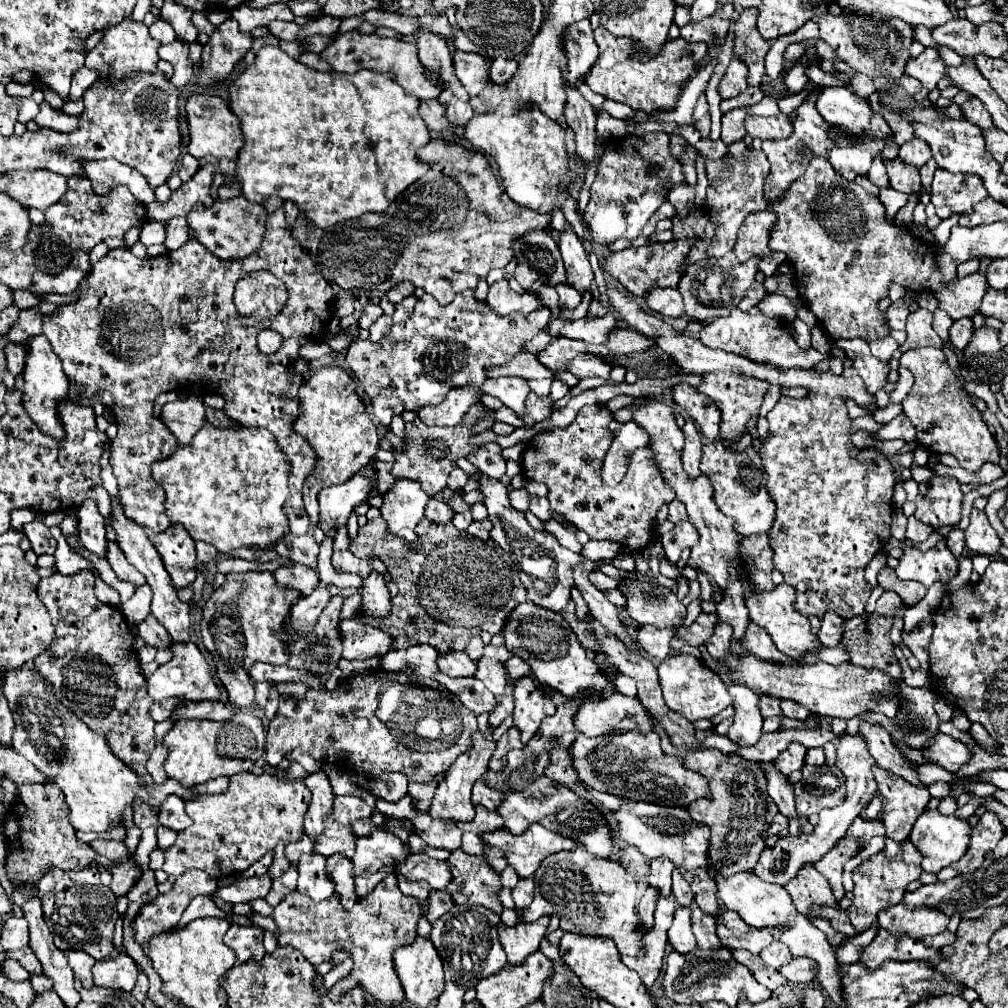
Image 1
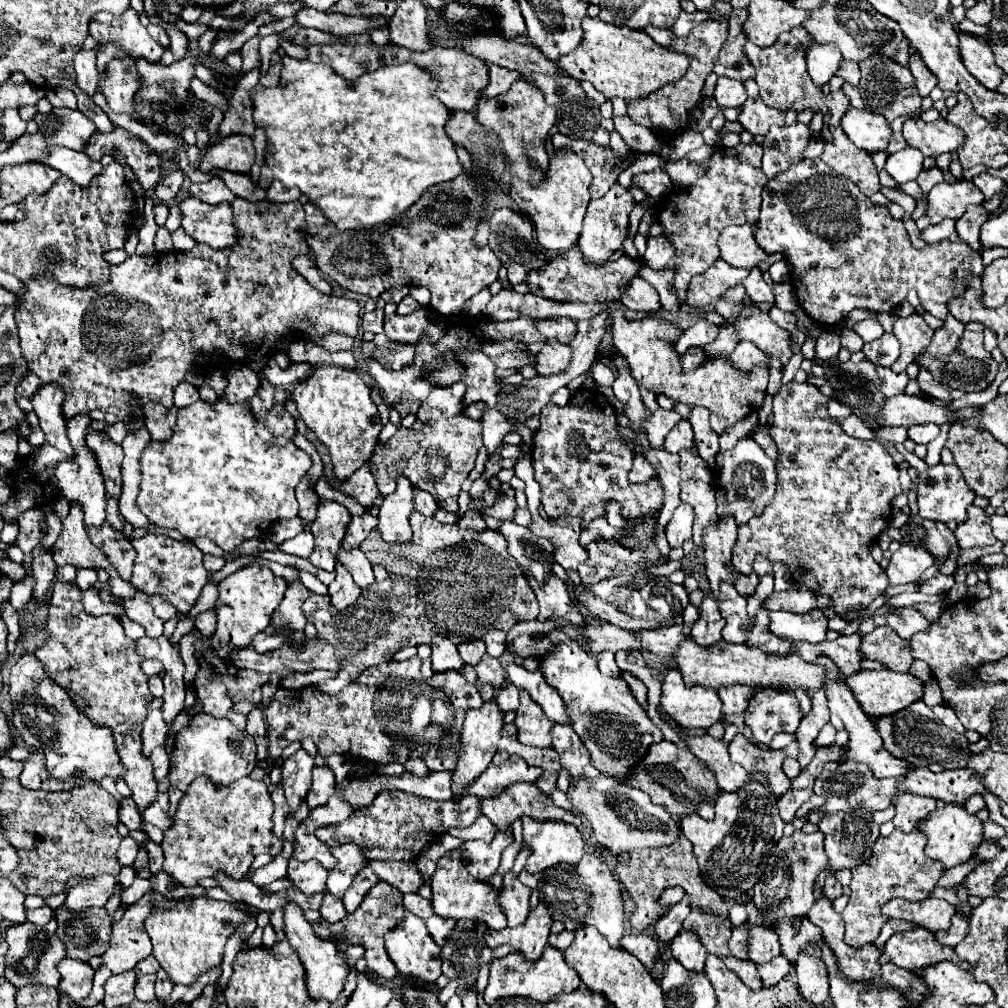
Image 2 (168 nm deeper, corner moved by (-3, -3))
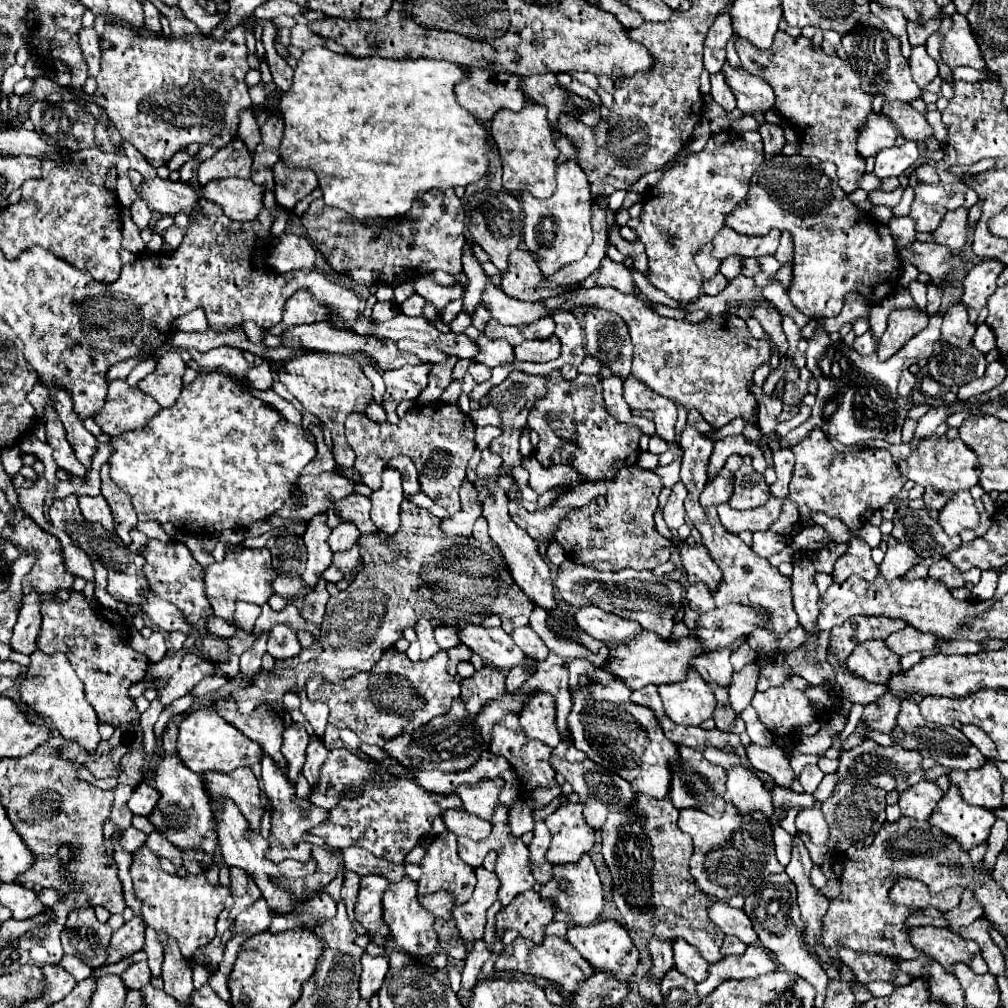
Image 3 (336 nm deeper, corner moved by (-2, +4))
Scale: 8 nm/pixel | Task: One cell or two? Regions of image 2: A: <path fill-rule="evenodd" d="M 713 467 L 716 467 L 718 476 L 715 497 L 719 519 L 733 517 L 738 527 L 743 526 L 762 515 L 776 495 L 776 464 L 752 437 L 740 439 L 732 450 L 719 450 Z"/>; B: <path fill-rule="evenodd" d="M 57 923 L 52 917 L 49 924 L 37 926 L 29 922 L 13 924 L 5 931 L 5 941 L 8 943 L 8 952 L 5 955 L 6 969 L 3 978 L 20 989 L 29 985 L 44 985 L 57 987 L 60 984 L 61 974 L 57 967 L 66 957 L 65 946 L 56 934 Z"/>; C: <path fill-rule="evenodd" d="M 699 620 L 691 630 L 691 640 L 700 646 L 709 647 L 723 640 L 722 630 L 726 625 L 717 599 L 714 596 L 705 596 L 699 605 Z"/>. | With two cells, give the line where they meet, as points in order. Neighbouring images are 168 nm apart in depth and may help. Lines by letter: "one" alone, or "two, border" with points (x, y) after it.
A: one
B: one
C: one

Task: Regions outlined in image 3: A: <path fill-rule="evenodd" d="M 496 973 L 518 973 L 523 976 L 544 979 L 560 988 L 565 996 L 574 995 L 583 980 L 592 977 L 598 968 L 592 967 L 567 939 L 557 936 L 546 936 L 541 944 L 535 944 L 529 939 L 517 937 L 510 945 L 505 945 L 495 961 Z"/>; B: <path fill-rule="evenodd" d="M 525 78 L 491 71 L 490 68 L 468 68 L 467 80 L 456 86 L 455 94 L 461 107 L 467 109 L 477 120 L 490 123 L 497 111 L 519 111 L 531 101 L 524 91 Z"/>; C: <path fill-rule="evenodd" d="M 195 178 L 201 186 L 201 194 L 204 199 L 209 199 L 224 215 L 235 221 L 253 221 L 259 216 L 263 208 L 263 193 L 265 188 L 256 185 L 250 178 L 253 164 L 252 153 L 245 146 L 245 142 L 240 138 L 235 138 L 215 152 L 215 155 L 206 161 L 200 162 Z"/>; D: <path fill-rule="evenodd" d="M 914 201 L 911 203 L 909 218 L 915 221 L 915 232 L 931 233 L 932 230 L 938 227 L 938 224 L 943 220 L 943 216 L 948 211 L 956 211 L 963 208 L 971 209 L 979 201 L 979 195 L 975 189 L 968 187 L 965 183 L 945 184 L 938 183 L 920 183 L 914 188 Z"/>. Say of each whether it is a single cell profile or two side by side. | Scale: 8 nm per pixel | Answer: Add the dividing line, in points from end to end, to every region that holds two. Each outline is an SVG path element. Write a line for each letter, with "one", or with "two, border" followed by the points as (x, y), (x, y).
A: one
B: one
C: two, border (249, 178), (228, 177), (212, 180), (201, 188)
D: one

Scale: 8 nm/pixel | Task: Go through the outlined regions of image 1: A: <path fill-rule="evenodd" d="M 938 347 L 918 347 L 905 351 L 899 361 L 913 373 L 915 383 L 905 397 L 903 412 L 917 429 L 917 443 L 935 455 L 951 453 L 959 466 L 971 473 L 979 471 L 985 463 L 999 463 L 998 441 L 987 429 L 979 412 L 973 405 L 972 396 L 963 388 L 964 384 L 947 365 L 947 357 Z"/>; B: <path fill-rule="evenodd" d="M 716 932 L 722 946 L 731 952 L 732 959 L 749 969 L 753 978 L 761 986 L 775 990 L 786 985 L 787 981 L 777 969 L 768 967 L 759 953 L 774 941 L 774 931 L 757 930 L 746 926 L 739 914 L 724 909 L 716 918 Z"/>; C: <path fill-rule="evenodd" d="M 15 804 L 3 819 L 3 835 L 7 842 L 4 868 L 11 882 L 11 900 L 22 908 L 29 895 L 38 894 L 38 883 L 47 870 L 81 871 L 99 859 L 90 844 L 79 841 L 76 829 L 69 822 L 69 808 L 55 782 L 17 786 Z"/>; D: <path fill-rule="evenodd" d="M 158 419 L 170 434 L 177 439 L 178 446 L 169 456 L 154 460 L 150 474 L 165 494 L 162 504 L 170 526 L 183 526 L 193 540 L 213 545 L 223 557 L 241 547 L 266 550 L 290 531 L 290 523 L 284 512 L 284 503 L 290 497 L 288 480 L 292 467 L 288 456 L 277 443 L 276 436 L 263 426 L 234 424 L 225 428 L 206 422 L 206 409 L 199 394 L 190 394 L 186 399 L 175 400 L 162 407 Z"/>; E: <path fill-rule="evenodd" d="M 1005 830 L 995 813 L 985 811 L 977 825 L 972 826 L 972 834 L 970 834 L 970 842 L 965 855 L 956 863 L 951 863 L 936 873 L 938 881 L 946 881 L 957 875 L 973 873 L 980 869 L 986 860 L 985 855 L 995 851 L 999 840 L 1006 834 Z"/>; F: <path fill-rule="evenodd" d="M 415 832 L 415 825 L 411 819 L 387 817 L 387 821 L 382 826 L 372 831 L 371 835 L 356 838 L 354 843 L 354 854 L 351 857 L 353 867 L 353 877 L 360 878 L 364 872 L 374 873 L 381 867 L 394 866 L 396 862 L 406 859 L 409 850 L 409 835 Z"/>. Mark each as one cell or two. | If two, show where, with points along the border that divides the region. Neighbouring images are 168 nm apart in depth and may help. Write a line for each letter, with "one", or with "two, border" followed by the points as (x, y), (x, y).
A: one
B: two, border (727, 949), (729, 947), (731, 949), (745, 949), (758, 954)
C: one
D: two, border (204, 420), (188, 442), (178, 444)
E: one
F: two, border (381, 828), (389, 830), (408, 844)

